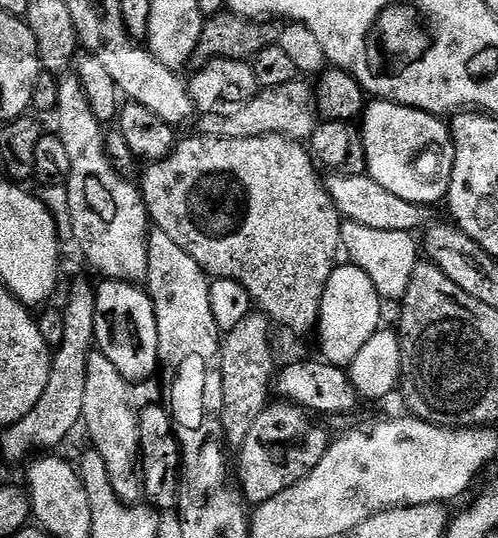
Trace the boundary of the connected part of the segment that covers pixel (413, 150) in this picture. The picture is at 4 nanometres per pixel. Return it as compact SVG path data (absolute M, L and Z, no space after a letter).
M376 99L362 114L364 146L368 152L367 176L375 179L390 195L410 203L436 207L448 195L454 167L454 147L449 126L439 116L411 109L397 101Z

